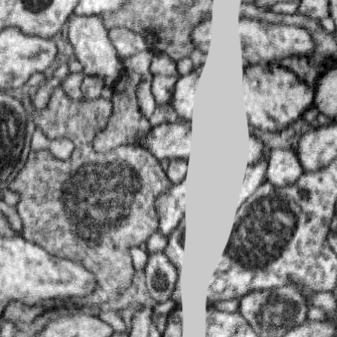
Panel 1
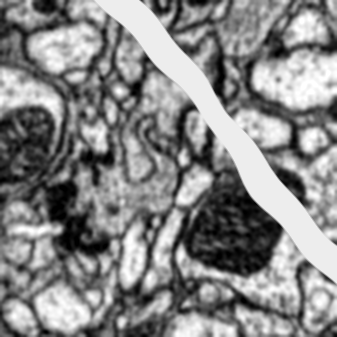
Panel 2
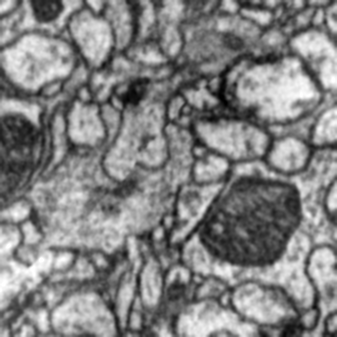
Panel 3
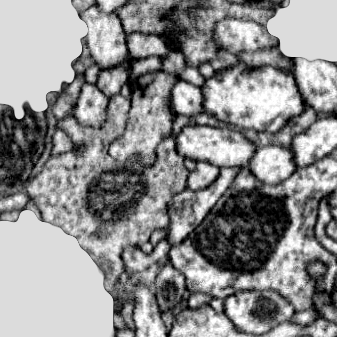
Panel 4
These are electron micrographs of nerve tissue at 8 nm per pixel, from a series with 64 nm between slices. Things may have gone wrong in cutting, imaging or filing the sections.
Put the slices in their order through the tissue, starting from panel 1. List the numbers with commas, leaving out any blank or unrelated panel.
1, 4, 3, 2

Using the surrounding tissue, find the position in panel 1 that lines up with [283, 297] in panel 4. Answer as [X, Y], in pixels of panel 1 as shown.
[291, 298]

